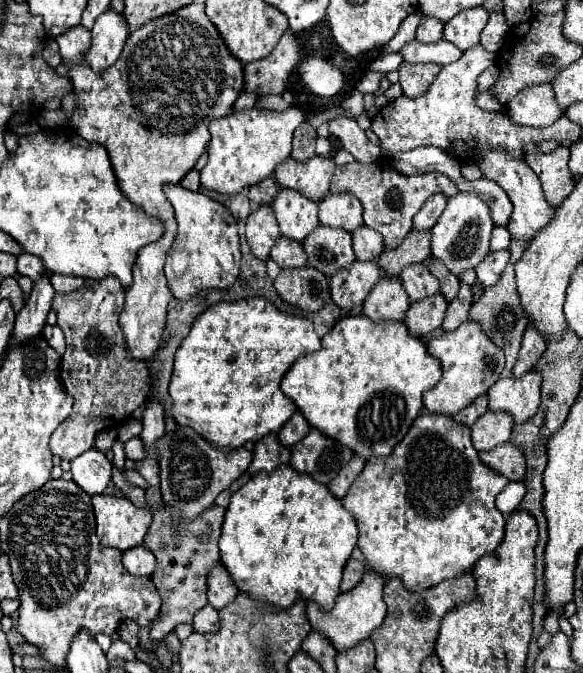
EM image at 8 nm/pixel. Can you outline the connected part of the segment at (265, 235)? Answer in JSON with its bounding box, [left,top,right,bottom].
[245,206,281,260]

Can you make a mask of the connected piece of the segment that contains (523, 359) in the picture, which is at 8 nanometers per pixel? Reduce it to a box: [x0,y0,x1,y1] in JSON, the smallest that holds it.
[511,326,547,378]

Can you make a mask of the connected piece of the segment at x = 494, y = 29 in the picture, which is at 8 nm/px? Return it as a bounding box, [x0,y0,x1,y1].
[481,12,509,52]

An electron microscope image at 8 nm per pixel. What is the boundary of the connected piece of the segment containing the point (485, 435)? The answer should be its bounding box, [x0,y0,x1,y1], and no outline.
[471,412,511,450]

